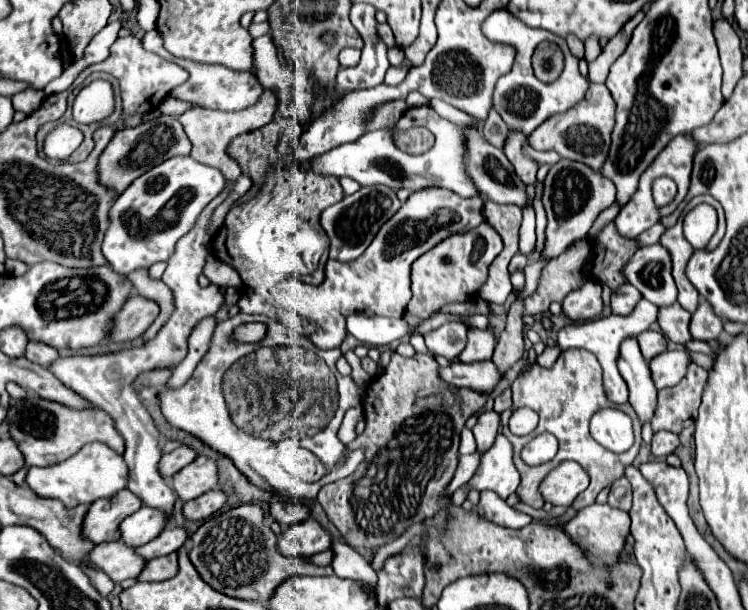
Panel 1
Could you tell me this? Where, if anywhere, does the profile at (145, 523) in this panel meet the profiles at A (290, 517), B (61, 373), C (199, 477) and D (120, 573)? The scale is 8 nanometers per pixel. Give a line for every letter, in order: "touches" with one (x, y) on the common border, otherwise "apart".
A: apart
B: touches (157, 509)
C: apart
D: touches (125, 544)

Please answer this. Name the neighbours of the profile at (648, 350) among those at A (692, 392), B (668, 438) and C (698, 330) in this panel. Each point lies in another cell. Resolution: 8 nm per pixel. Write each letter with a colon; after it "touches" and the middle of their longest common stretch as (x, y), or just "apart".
A: apart
B: apart
C: apart

